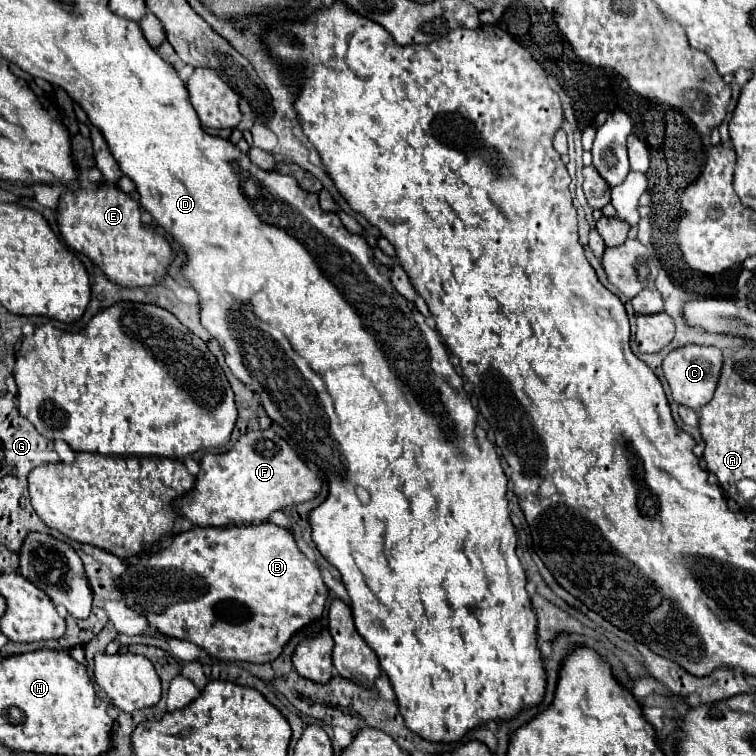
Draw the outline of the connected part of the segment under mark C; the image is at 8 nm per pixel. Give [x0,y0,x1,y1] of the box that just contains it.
[664,345,724,411]

